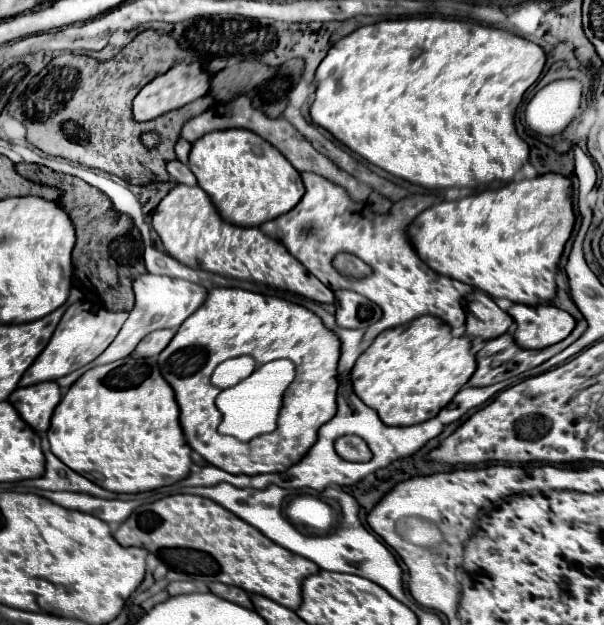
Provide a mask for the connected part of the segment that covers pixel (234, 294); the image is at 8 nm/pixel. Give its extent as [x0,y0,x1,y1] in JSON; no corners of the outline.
[158,288,340,476]

